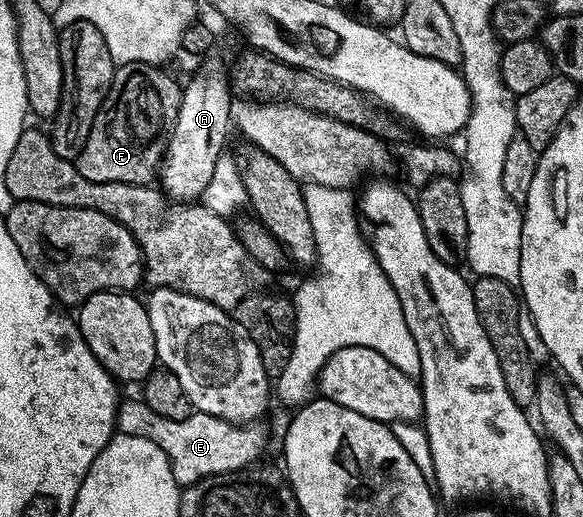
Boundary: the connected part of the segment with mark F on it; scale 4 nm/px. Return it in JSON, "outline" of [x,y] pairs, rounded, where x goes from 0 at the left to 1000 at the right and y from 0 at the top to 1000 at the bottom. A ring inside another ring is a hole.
{"outline":[[[220,122],[197,132],[192,168],[130,313],[144,346],[158,346],[158,354],[254,358],[273,340],[314,176],[314,166],[304,164],[281,135],[254,122]]]}

